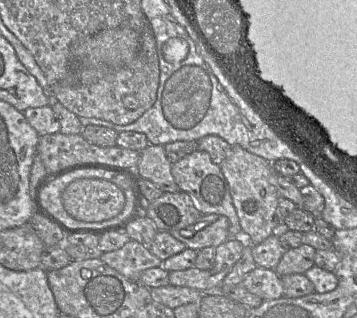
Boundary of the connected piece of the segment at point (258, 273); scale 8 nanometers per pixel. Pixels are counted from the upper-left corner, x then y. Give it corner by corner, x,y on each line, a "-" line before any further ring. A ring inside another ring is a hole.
257,266
245,276
241,284
263,300
273,300
284,296
281,277
273,269

